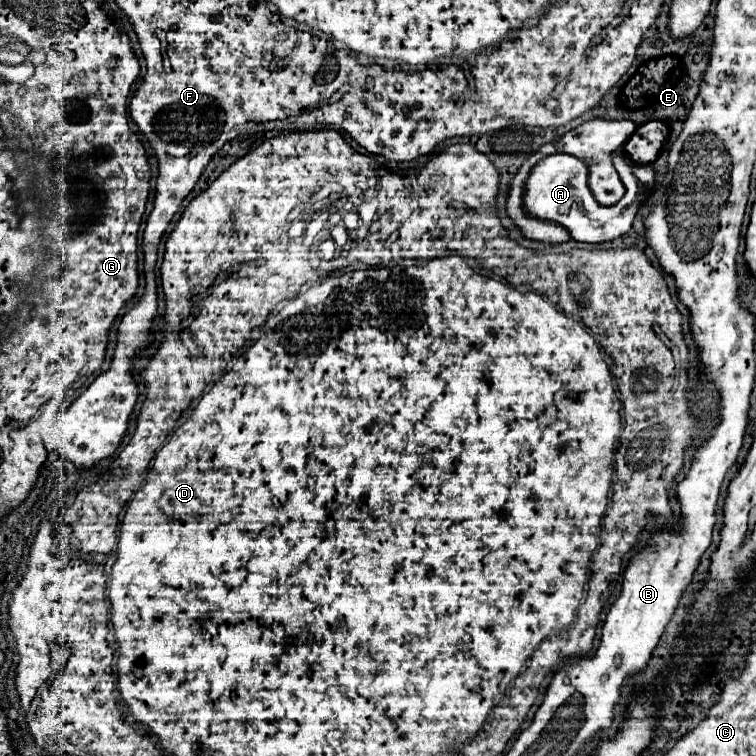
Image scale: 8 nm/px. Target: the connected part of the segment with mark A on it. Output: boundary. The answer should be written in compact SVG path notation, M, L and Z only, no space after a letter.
M556 153L544 157L536 163L524 185L522 209L526 215L542 221L552 221L562 225L574 241L582 243L602 243L622 237L636 217L640 207L640 195L646 195L654 187L654 169L652 165L634 165L626 159L624 153L614 153L614 167L620 173L620 179L626 187L626 195L612 207L602 207L596 203L594 195L588 189L588 169L578 157L570 157L566 153Z

